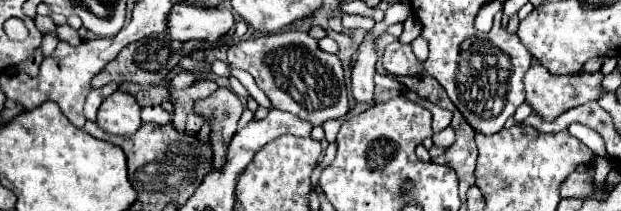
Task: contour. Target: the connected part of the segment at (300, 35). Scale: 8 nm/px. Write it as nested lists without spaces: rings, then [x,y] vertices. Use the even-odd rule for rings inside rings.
[[[286,30],[280,34],[240,40],[228,48],[228,64],[252,74],[274,108],[310,120],[314,126],[322,126],[326,120],[338,120],[350,110],[344,70],[338,56],[320,50],[318,40],[308,32]]]

